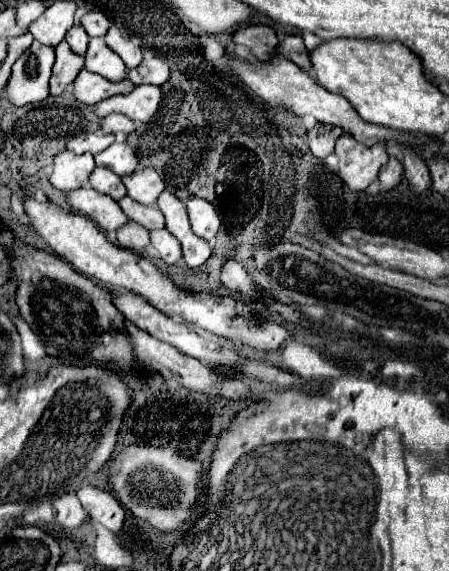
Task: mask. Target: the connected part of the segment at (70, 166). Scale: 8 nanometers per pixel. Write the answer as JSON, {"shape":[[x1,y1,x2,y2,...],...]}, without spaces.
{"shape":[[61,151,53,159,53,173,49,177,55,189,71,191,89,185,89,175,95,169,95,159,89,153,73,155,71,151]]}

